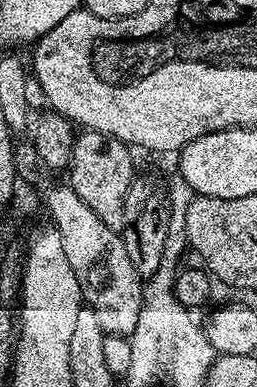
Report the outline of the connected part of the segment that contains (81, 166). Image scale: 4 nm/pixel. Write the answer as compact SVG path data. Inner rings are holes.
M85 130L74 139L73 153L69 159L67 183L73 187L75 194L79 194L79 198L83 198L87 210L92 210L116 232L121 232L125 227L123 213L127 207L127 190L131 190L135 175L132 154L130 145L119 138Z

